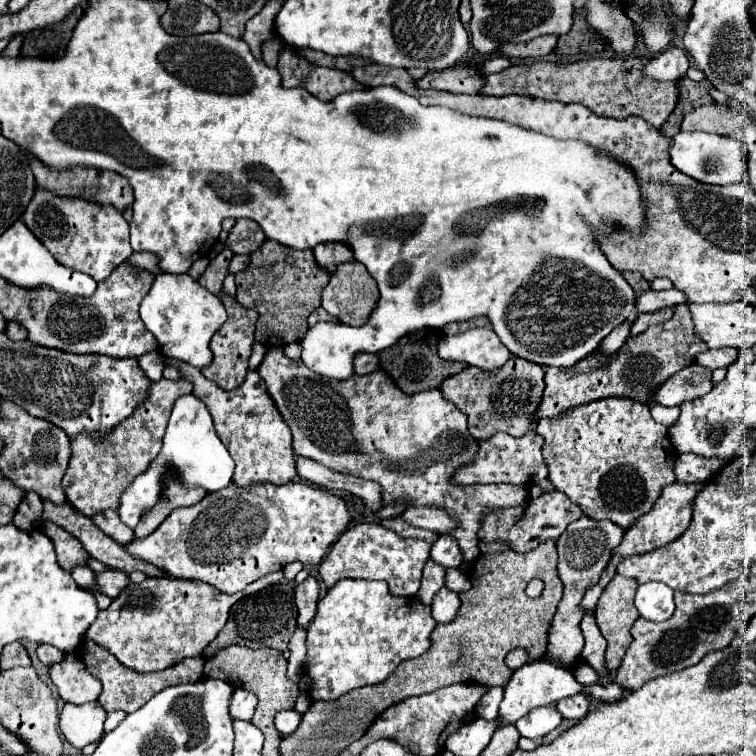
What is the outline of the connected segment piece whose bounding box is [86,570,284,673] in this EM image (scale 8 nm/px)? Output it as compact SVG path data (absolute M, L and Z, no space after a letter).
M283 571L268 574L238 593L218 593L212 585L202 581L148 577L144 583L130 583L108 609L100 611L96 621L88 627L86 637L96 645L108 649L124 667L146 673L162 671L180 663L186 657L202 655L204 647L220 633L228 619L230 607L242 599L277 583Z

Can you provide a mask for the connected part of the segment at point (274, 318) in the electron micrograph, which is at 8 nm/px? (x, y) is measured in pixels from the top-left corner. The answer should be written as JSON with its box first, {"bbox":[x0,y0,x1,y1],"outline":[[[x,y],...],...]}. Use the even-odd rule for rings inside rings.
{"bbox":[236,239,330,347],"outline":[[[268,239],[256,253],[250,255],[250,265],[242,273],[236,273],[238,303],[254,307],[260,313],[256,323],[256,341],[266,347],[300,343],[308,329],[306,319],[316,307],[320,307],[322,289],[328,285],[328,279],[330,273],[316,265],[312,251],[296,251]]]}

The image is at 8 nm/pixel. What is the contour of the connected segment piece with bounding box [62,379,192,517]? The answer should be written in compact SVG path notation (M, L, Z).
M160 379L156 383L150 383L148 397L144 399L144 403L138 405L128 419L116 425L112 433L104 437L100 437L98 433L84 433L74 437L70 465L62 479L62 489L66 493L66 499L80 513L88 517L94 517L96 513L106 509L118 509L124 489L128 489L132 479L144 473L144 469L148 469L148 465L160 453L162 437L164 437L174 401L188 393L192 393L192 383L186 379L180 379L180 381Z

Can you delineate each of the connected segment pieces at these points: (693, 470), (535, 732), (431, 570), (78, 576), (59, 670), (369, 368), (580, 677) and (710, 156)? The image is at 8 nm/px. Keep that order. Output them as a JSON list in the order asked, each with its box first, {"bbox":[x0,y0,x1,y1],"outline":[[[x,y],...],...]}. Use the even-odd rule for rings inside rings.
[{"bbox":[676,453,728,483],"outline":[[[682,453],[676,459],[676,481],[682,483],[694,483],[694,481],[708,481],[712,479],[728,461],[720,461],[716,459],[706,459],[694,453]]]},{"bbox":[516,707,562,739],"outline":[[[544,707],[544,709],[532,709],[532,713],[526,713],[516,721],[516,729],[520,737],[528,739],[542,739],[550,731],[554,731],[562,723],[562,717],[556,707]]]},{"bbox":[416,559,446,605],"outline":[[[432,559],[426,561],[424,573],[422,573],[422,587],[416,595],[420,601],[424,601],[424,605],[430,605],[436,591],[444,587],[444,575],[446,575],[446,569],[442,565],[436,565]]]},{"bbox":[71,566,95,588],"outline":[[[76,566],[72,570],[71,575],[78,586],[82,588],[94,585],[95,572],[88,566]]]},{"bbox":[50,653,102,703],"outline":[[[72,653],[62,663],[50,667],[50,677],[66,703],[90,703],[102,693],[102,683],[88,673],[86,665]]]},{"bbox":[354,353,378,375],"outline":[[[358,353],[354,357],[354,373],[356,375],[368,375],[378,369],[378,357],[372,353]]]},{"bbox":[573,662,598,686],"outline":[[[585,662],[578,664],[573,675],[580,684],[586,686],[596,684],[598,681],[597,673]]]},{"bbox":[670,131,748,185],"outline":[[[680,131],[672,137],[670,145],[670,163],[674,167],[688,167],[690,175],[702,183],[716,185],[732,185],[732,183],[748,183],[748,161],[744,153],[744,145],[736,137],[712,135],[704,131]]]}]

